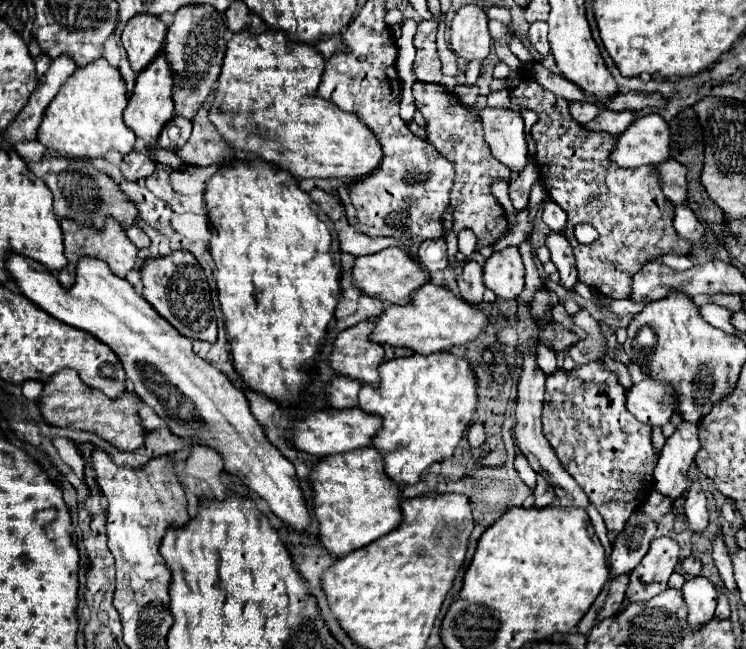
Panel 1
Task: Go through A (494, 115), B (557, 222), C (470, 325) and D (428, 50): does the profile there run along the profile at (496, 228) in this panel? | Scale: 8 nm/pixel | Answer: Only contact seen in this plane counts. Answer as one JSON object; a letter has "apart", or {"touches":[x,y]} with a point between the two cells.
{"A":{"touches":[490,151]},"B":"apart","C":"apart","D":{"touches":[423,82]}}

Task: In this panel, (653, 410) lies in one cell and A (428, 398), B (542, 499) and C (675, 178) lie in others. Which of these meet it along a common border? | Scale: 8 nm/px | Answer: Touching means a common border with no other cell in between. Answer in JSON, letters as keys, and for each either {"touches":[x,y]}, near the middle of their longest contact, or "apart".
{"A":"apart","B":"apart","C":"apart"}

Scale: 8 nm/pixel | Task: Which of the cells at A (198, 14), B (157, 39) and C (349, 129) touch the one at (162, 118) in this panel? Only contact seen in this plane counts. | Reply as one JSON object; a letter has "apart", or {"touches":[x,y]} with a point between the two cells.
{"A":{"touches":[172,83]},"B":{"touches":[150,63]},"C":"apart"}

